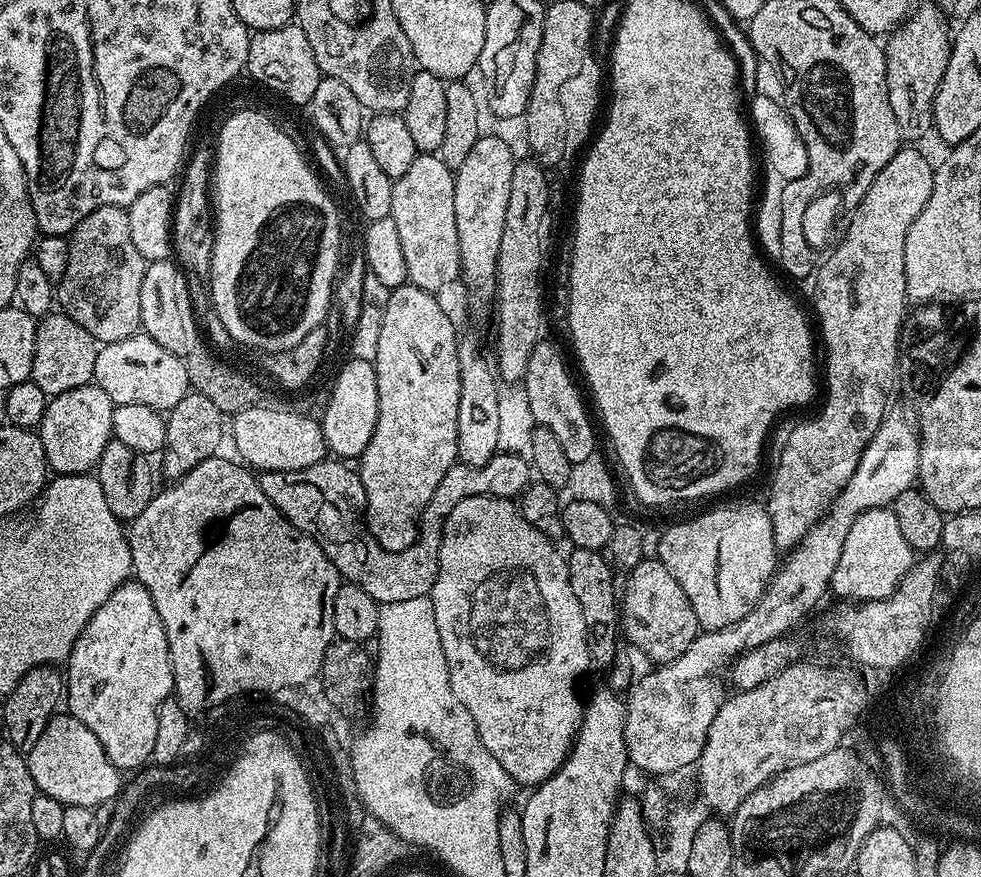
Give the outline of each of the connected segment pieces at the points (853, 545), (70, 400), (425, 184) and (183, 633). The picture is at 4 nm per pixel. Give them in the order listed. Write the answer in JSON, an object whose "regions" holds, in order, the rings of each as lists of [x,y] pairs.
{"regions":[[[[891,507],[866,510],[860,513],[854,526],[850,526],[850,534],[846,534],[842,558],[838,558],[838,566],[834,570],[831,595],[841,596],[839,599],[844,602],[884,600],[894,594],[904,575],[912,569],[913,563],[914,551],[910,542],[902,538],[898,518]]],[[[96,383],[83,384],[66,394],[51,397],[39,426],[40,441],[46,450],[49,469],[61,476],[82,476],[91,473],[102,458],[112,434],[112,409],[106,390]]],[[[418,154],[406,169],[406,174],[398,178],[392,186],[392,221],[398,226],[402,241],[402,254],[406,257],[408,283],[433,294],[440,294],[443,288],[461,279],[460,247],[458,246],[458,222],[454,222],[454,182],[453,169],[442,162],[436,154]]],[[[217,454],[198,462],[194,470],[190,470],[180,480],[169,483],[165,492],[157,491],[150,506],[146,506],[146,510],[142,510],[142,514],[130,522],[126,532],[135,579],[146,586],[150,598],[154,598],[158,618],[162,618],[162,626],[166,630],[174,699],[185,708],[193,708],[193,711],[207,704],[215,704],[225,696],[240,692],[240,689],[261,688],[268,694],[274,694],[279,688],[296,688],[307,680],[315,681],[320,674],[322,658],[334,639],[334,594],[338,594],[342,583],[340,572],[332,565],[322,546],[318,546],[316,539],[306,535],[301,528],[295,528],[276,509],[274,502],[270,502],[270,498],[266,498],[260,489],[259,479],[243,463],[235,459],[223,460],[222,457]]]]}

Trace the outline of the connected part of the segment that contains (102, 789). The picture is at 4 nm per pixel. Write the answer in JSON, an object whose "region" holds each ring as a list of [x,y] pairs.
{"region":[[[54,714],[48,725],[38,734],[38,742],[26,753],[28,769],[36,783],[36,791],[41,796],[58,798],[65,806],[86,806],[96,808],[107,800],[115,800],[122,787],[121,769],[106,758],[106,750],[102,750],[102,742],[78,718],[71,714]]]}

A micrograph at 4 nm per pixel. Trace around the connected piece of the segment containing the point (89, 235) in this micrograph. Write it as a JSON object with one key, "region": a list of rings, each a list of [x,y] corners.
{"region":[[[102,206],[86,214],[71,232],[68,248],[65,273],[55,285],[59,311],[78,322],[100,344],[135,336],[142,328],[142,278],[148,264],[130,239],[127,207]]]}

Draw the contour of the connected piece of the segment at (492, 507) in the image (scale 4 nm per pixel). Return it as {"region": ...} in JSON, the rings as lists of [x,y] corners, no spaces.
{"region":[[[468,496],[450,514],[444,523],[444,531],[440,534],[440,553],[438,554],[438,574],[430,593],[434,606],[434,618],[438,626],[438,638],[442,638],[442,654],[446,654],[446,666],[450,670],[450,686],[470,710],[470,718],[474,718],[474,726],[478,736],[482,738],[482,746],[498,758],[498,766],[508,772],[509,781],[520,784],[545,784],[568,759],[569,752],[580,731],[584,720],[585,701],[580,700],[580,692],[576,687],[580,684],[580,676],[590,669],[588,647],[586,646],[586,618],[582,618],[582,606],[578,606],[578,598],[574,598],[574,590],[570,587],[570,574],[565,553],[556,549],[557,545],[543,536],[520,513],[519,507],[512,500],[504,500],[500,496]]]}

